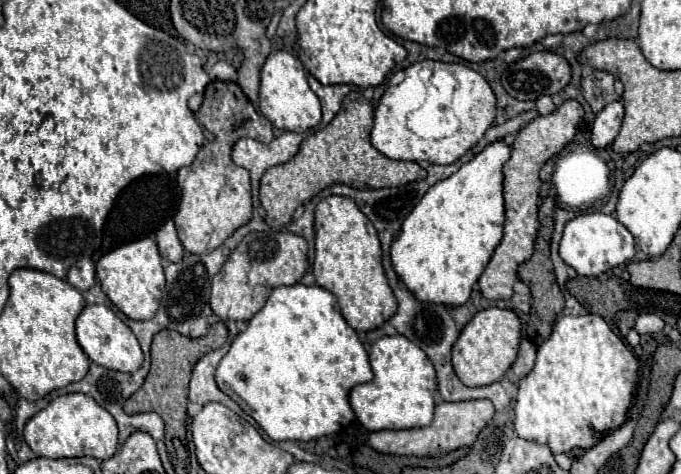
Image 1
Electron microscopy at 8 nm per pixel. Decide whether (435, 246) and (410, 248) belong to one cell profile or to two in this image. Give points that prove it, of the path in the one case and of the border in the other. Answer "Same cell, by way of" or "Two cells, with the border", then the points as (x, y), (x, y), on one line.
Same cell, by way of (422, 244)

